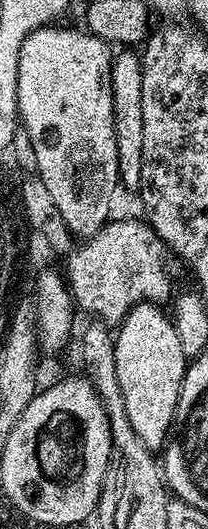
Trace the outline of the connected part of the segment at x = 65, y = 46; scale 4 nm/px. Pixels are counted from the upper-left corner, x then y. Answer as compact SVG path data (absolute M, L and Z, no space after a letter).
M50 23L44 28L35 30L22 45L19 51L18 63L18 87L17 87L17 112L20 114L20 124L27 131L31 139L31 147L35 147L35 173L41 178L47 187L51 199L55 199L55 207L63 215L65 225L69 228L74 238L84 239L93 237L110 220L109 204L113 201L113 192L119 189L119 178L117 175L117 144L115 143L115 127L113 126L113 95L111 93L111 75L113 71L113 59L115 53L109 42L84 28L64 29L61 23Z

